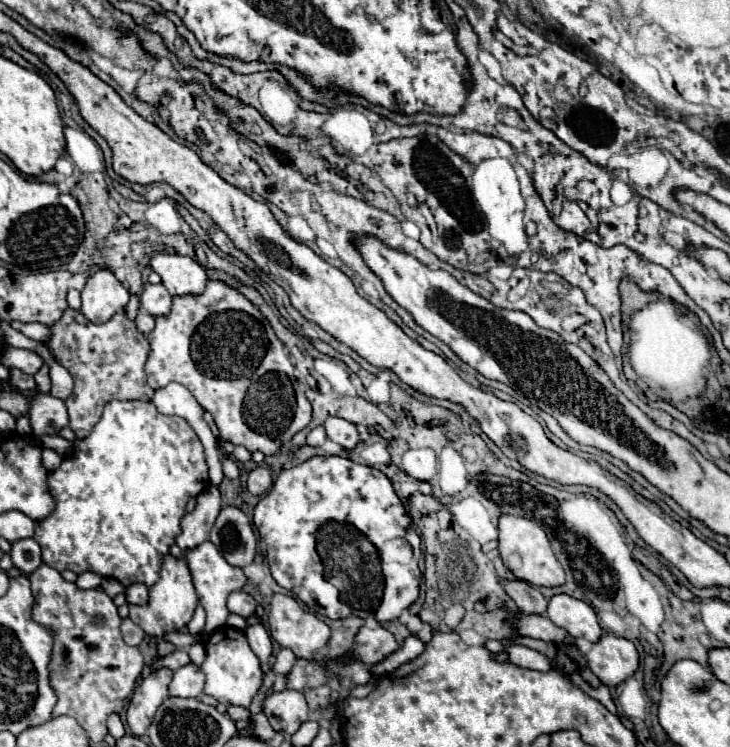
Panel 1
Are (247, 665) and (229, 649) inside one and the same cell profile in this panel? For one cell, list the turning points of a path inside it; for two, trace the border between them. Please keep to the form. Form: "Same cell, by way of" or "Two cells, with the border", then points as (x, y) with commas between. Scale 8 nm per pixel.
Same cell, by way of (237, 657)

